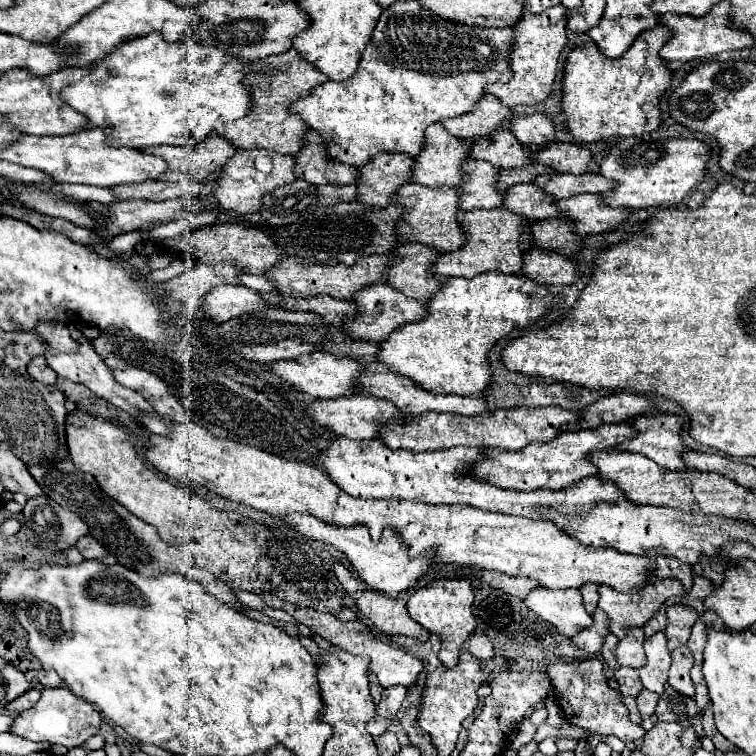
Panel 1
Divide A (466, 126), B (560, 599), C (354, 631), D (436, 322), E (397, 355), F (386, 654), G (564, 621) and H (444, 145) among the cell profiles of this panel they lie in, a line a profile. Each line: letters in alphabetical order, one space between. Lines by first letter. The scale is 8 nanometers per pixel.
A
B G
C F
D E
H

